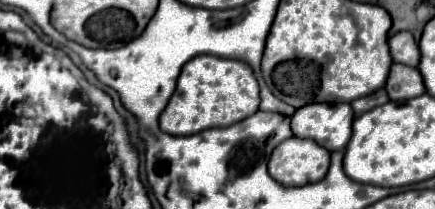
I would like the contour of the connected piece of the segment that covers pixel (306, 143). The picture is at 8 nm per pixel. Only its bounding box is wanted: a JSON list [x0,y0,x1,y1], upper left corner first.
[268,137,330,185]

